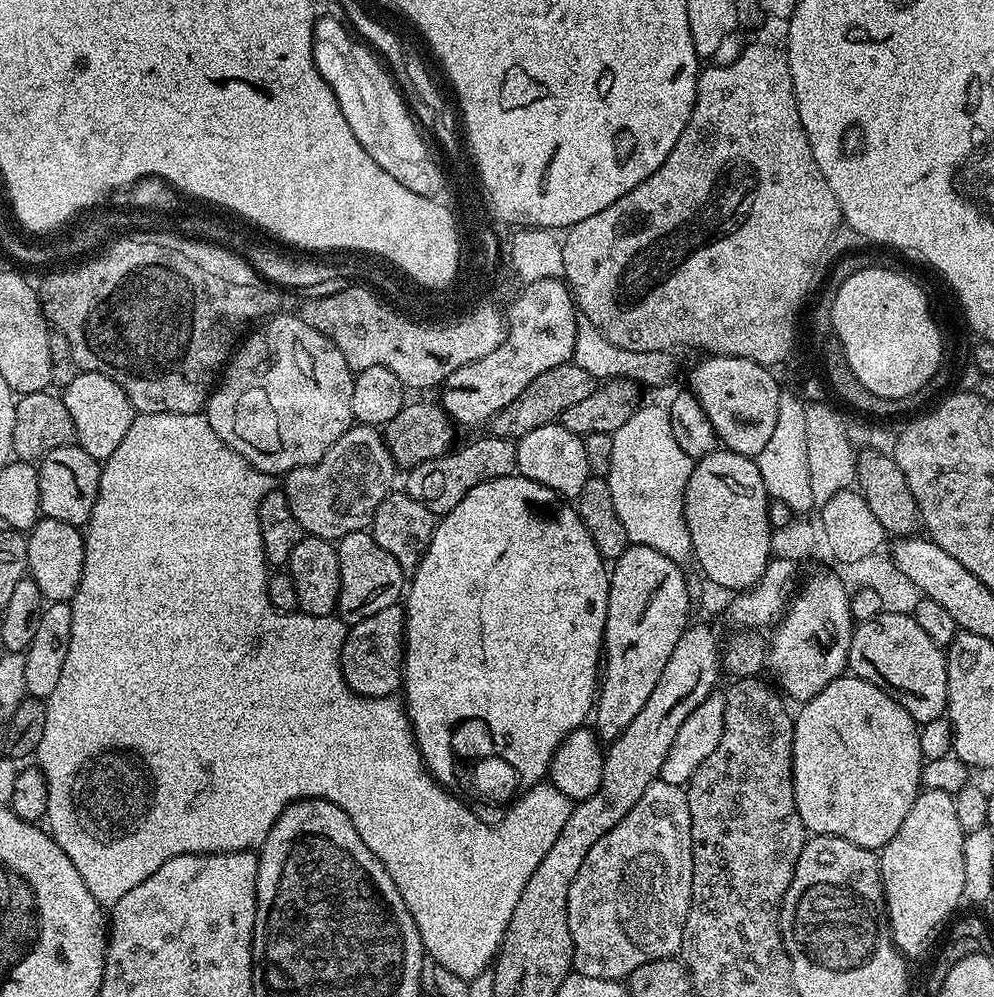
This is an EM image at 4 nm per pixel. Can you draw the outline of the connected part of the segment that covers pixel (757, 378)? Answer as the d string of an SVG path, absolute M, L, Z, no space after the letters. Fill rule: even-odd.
M708 354L689 378L687 387L706 410L710 426L714 426L716 439L729 452L756 458L773 437L778 419L781 386L771 376L769 369L737 356Z

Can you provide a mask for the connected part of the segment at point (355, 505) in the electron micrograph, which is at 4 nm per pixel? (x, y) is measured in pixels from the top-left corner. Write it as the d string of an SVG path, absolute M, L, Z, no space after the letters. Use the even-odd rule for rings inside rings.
M353 423L319 462L287 473L282 491L288 495L290 510L294 510L294 518L298 518L307 535L338 542L346 534L365 531L371 525L378 506L393 491L392 479L396 475L398 469L381 429Z

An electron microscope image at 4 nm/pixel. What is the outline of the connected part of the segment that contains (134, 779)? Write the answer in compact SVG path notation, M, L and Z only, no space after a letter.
M145 412L137 415L132 421L130 430L126 430L126 438L110 454L108 460L103 461L100 469L100 489L94 502L94 510L90 514L88 523L83 529L84 534L84 561L82 562L82 578L78 582L78 590L71 598L72 613L70 614L70 646L66 650L66 663L62 666L62 674L58 678L58 686L54 686L54 694L50 694L46 701L46 730L42 734L42 742L38 742L34 753L35 763L40 769L40 773L46 778L46 790L48 791L48 814L46 817L47 831L51 832L53 838L66 850L66 858L74 862L78 874L82 874L82 882L86 882L86 890L94 894L94 898L102 906L111 906L118 902L118 898L123 898L138 882L146 882L158 866L170 862L170 858L179 856L189 856L190 854L204 854L205 852L246 852L259 849L263 844L266 834L274 826L274 822L296 800L325 800L334 802L350 818L354 830L358 830L358 838L366 842L370 854L386 866L390 878L394 878L394 886L398 886L398 894L402 894L402 902L406 902L406 910L414 918L418 926L418 934L422 938L422 946L425 953L430 957L433 965L450 970L450 974L458 974L458 978L472 980L475 976L480 976L486 967L496 958L500 951L500 943L504 940L506 926L514 914L514 906L518 906L518 898L522 898L522 890L526 890L526 882L530 882L530 874L538 868L538 862L546 856L546 850L554 846L558 840L558 834L562 834L562 826L566 826L566 818L570 818L574 807L573 801L569 800L562 790L558 790L551 782L541 782L527 792L515 797L512 809L504 816L504 821L495 828L492 824L483 824L466 805L460 800L452 797L453 793L445 789L444 785L424 767L424 760L420 757L420 752L416 748L416 740L412 736L412 724L408 720L408 713L405 712L403 703L395 695L391 696L357 696L356 693L348 689L348 683L344 680L344 675L340 669L340 655L344 639L348 636L348 628L339 615L331 616L311 616L302 611L278 612L272 607L270 598L266 594L268 577L270 575L270 565L264 559L264 547L262 546L262 530L258 526L258 506L266 494L274 491L273 473L258 470L242 454L238 454L210 426L207 415L195 412L194 414L150 414Z

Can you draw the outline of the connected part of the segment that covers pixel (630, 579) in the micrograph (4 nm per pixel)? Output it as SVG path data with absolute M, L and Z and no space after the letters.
M629 543L625 552L611 565L602 649L602 679L598 684L598 703L594 708L594 728L601 741L617 740L622 730L634 722L634 714L646 706L646 698L650 698L654 686L658 686L658 678L662 678L662 670L666 670L666 662L670 662L670 654L674 654L678 638L682 638L684 629L690 624L686 586L685 569L650 546Z

